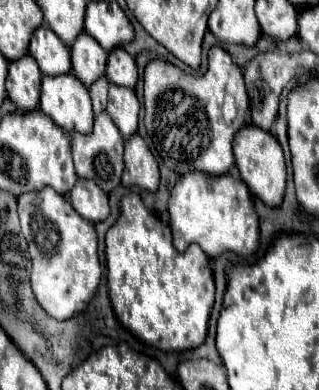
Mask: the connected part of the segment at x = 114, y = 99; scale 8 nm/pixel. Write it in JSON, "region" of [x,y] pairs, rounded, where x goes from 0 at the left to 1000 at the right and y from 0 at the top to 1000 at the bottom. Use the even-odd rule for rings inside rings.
{"region":[[[348,215],[335,287],[354,303],[354,313],[367,318],[386,354],[404,354],[429,333],[436,277],[442,277],[442,267],[411,226]]]}

